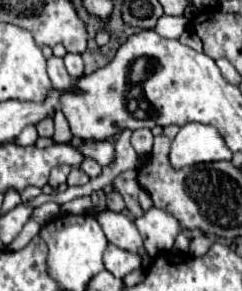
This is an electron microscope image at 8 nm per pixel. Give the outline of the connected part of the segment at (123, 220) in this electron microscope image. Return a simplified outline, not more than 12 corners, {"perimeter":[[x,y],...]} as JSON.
{"perimeter":[[111,210],[89,212],[117,248],[141,254],[147,250],[135,222]]}

